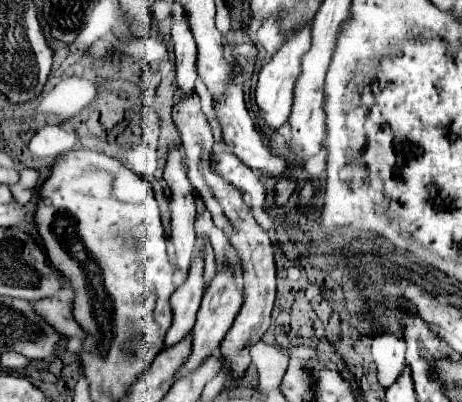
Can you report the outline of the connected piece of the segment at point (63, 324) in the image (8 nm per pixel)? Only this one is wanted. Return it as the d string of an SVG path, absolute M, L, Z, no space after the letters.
M46 298L46 300L32 302L32 308L42 320L46 320L62 336L80 336L80 338L84 338L82 328L76 324L76 320L72 316L70 302L64 302L60 298Z

